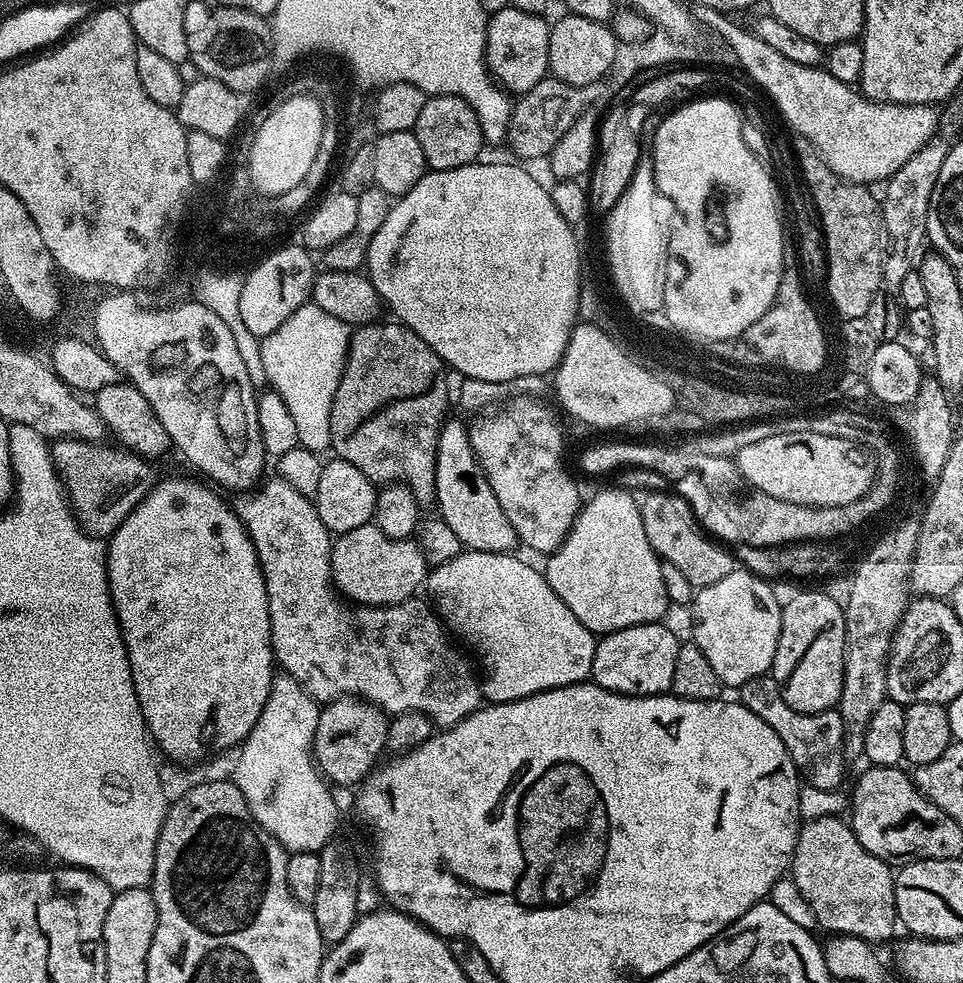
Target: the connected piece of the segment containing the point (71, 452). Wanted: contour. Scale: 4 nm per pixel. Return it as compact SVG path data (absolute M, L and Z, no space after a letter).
M60 438L50 448L52 465L64 484L73 516L88 535L97 538L111 536L116 527L147 498L158 480L147 459L106 445L104 442Z

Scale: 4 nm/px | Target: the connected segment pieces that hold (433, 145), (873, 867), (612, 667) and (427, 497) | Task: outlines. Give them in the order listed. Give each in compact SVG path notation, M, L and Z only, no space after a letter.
M428 96L426 106L422 106L418 114L414 131L418 146L422 146L424 163L434 172L475 164L481 159L480 151L486 148L478 114L460 96Z
M836 816L805 819L792 855L790 877L809 903L817 925L828 934L857 936L880 946L898 929L894 868L883 856L875 856L858 842L851 823Z
M664 622L639 624L601 635L596 641L591 679L606 691L617 692L623 696L663 696L671 693L674 682L674 661L678 659L682 640L681 637L676 637L666 625L667 623Z
M391 322L392 324L380 323L363 323L351 333L344 375L340 377L338 390L334 394L334 402L330 410L330 438L332 439L330 448L339 459L350 462L350 466L358 466L358 470L362 470L362 474L366 474L368 480L380 486L395 483L403 484L412 493L412 497L415 498L417 503L421 506L431 505L436 499L436 447L440 437L440 425L446 419L444 411L450 407L448 391L446 390L446 378L444 377L446 365L438 354L434 354L434 350L430 350L430 346L426 346L426 342L422 342L422 338L418 338L418 334L412 332L411 328L406 328L399 322Z

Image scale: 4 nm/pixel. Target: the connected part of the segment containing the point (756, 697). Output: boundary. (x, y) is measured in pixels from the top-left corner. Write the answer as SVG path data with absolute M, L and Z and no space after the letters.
M770 674L750 678L750 682L739 688L738 700L746 706L746 710L758 714L758 718L762 718L762 722L766 722L766 726L778 734L778 738L782 738L782 746L786 746L797 773L807 787L809 784L820 792L832 792L843 782L846 731L839 711L799 712L786 706L776 679Z

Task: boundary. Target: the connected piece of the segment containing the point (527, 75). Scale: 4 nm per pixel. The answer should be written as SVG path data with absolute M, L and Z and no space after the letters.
M506 7L491 13L486 26L484 61L493 80L509 94L529 92L538 82L549 75L548 55L550 54L550 24L544 16L526 14L514 7Z

